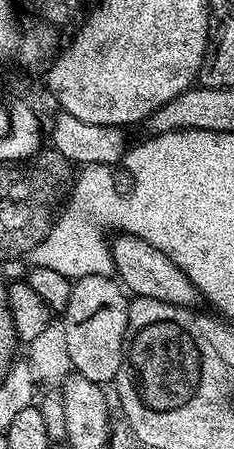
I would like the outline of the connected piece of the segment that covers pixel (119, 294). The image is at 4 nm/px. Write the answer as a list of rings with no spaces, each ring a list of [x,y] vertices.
[[[108,275],[83,277],[73,283],[71,297],[67,301],[59,322],[67,339],[67,352],[70,365],[76,374],[87,377],[92,383],[108,384],[107,381],[116,380],[117,370],[123,357],[125,348],[125,330],[127,329],[127,313],[129,312],[130,296],[116,278]]]

